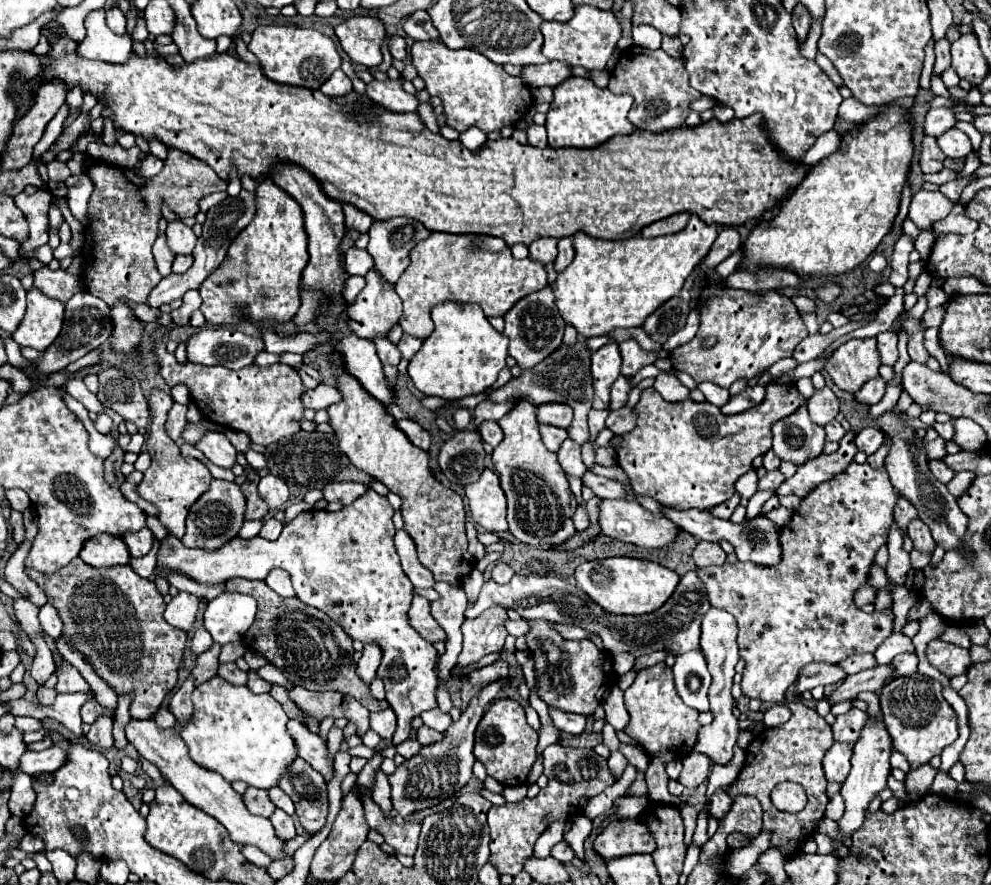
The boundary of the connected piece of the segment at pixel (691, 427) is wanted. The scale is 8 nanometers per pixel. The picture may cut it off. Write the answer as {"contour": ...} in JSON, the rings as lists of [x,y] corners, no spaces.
{"contour":[[[769,383],[765,399],[757,407],[731,417],[731,415],[723,415],[719,407],[707,401],[695,403],[687,399],[681,403],[669,403],[653,387],[649,387],[643,389],[639,403],[633,407],[633,413],[637,417],[633,431],[621,435],[621,441],[615,445],[617,461],[629,479],[629,487],[637,495],[647,495],[659,501],[661,505],[675,507],[675,509],[711,509],[727,501],[735,493],[733,483],[743,473],[751,471],[753,459],[771,449],[773,423],[793,415],[805,403],[807,399],[799,393],[795,383]]]}

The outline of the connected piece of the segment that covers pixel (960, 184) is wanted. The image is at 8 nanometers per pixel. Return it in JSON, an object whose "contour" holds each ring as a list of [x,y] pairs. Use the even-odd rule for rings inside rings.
{"contour":[[[967,175],[967,177],[961,177],[961,179],[955,179],[955,181],[949,181],[945,185],[941,185],[941,193],[947,195],[949,199],[953,199],[955,203],[959,201],[965,185],[969,185],[971,181],[975,181],[975,175]]]}

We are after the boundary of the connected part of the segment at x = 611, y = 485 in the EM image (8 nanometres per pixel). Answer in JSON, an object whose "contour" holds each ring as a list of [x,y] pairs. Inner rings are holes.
{"contour":[[[589,471],[583,475],[583,483],[589,485],[597,497],[625,499],[625,495],[627,495],[627,491],[625,491],[625,487],[623,487],[621,481],[607,479],[607,477],[601,477],[601,475],[593,475]]]}

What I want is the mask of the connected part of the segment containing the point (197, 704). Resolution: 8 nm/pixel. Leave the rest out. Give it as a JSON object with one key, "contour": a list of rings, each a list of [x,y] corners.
{"contour":[[[213,677],[193,691],[193,717],[179,727],[179,735],[189,747],[189,757],[201,765],[203,769],[219,773],[225,781],[243,781],[247,785],[259,789],[271,789],[277,785],[277,779],[285,771],[285,767],[297,757],[295,743],[289,737],[285,725],[289,717],[285,715],[283,707],[269,695],[255,695],[249,687],[235,687],[221,677]]]}

